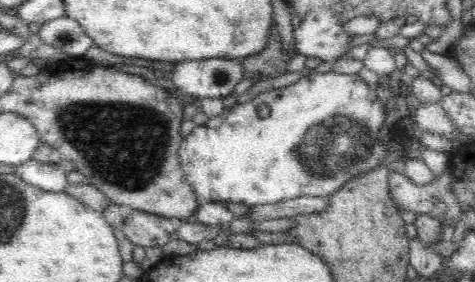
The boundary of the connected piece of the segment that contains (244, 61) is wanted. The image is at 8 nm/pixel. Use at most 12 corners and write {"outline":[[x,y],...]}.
{"outline":[[270,30],[266,46],[238,59],[242,80],[288,73],[296,48],[284,48]]}

